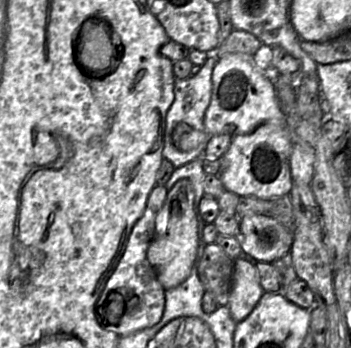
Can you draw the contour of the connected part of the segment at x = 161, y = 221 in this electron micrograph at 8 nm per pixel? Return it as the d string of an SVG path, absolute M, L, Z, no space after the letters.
M183 178L167 192L163 207L155 219L155 235L147 249L147 259L165 290L183 283L190 275L197 253L197 221L194 191L190 180Z

